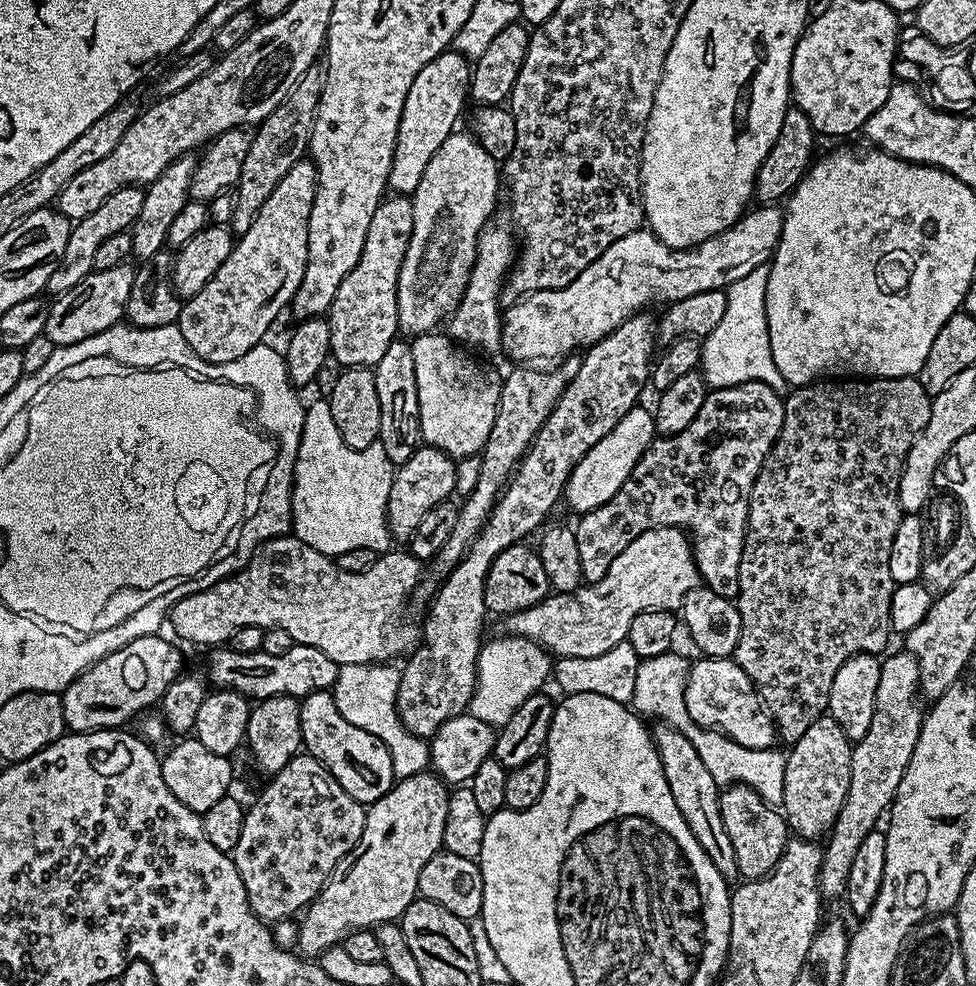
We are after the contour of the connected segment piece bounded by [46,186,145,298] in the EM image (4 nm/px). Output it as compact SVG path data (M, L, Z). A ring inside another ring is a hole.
M140 186L114 190L114 194L110 194L106 202L102 202L102 206L94 210L94 214L73 223L72 233L66 242L66 250L62 254L60 264L54 270L54 274L50 274L50 282L46 289L47 295L50 294L49 297L55 298L66 294L66 290L74 290L74 286L78 286L82 278L93 272L94 253L98 251L98 245L106 238L110 238L110 234L131 229L133 222L138 218L138 210L142 210L144 194L145 189Z

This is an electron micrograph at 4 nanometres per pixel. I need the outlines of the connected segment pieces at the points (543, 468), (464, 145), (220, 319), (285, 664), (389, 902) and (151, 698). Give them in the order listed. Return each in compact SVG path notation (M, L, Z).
M648 310L636 312L630 318L626 318L622 326L618 326L606 338L602 338L583 353L578 374L574 374L574 378L558 398L550 418L546 418L542 430L538 430L534 442L528 447L528 453L516 465L516 471L501 491L482 530L474 537L472 545L464 551L464 557L455 564L447 576L443 577L441 584L444 585L437 590L436 597L428 608L428 617L424 620L424 632L422 628L422 639L411 655L403 661L405 664L402 664L400 673L401 685L398 686L397 692L397 712L398 718L410 734L431 738L443 724L450 722L450 718L467 713L468 703L476 689L476 663L482 647L480 634L484 630L484 616L489 615L484 597L486 574L494 558L498 558L502 550L527 541L529 539L527 536L532 531L535 533L549 519L547 516L551 514L552 507L556 503L558 505L561 503L564 487L568 484L576 463L591 448L598 446L598 442L602 442L602 438L606 438L606 434L610 434L610 430L614 430L618 422L622 422L622 418L631 408L637 407L639 400L636 399L639 398L644 384L646 388L649 383L654 353L658 348L658 320L650 313L651 311Z
M453 130L446 142L438 146L422 174L422 182L418 182L410 196L414 206L414 234L410 234L410 246L406 246L406 258L402 258L402 270L398 274L398 322L403 331L411 334L439 329L439 324L441 327L458 306L476 261L480 232L493 219L496 195L502 192L502 172L496 159L479 144L475 135L460 131Z
M307 159L297 160L290 170L286 170L286 178L274 186L274 194L262 202L262 210L258 210L258 218L254 218L254 226L246 230L233 243L230 258L218 266L218 274L198 290L198 294L187 297L180 305L179 326L182 338L202 358L211 364L234 362L234 358L242 358L246 350L256 348L259 340L268 332L268 327L280 316L280 311L291 305L294 294L302 282L302 274L308 265L308 223L310 210L314 206L316 193L316 168Z
M293 643L292 648L286 650L286 654L266 654L262 651L255 652L254 654L238 654L233 648L227 646L217 647L213 652L216 653L208 660L207 679L217 689L232 689L256 702L266 698L274 698L275 696L303 698L309 696L311 692L327 692L333 687L340 670L340 665L334 662L334 658L322 654L322 650L318 650L314 646L298 643Z
M425 770L412 777L397 779L391 790L382 794L374 803L367 805L362 826L362 838L334 866L330 878L325 882L319 896L308 905L303 913L304 920L299 921L299 951L308 958L318 958L327 948L343 945L344 939L358 928L375 929L380 924L399 921L406 906L417 899L418 874L422 874L422 866L434 858L436 852L444 847L444 831L446 830L446 806L450 788L445 781L431 771Z
M162 636L134 638L134 642L94 662L64 689L62 697L69 733L120 730L128 726L136 715L135 720L147 713L151 704L152 707L159 705L168 687L182 675L183 668L180 667L184 664L179 650L175 648L177 645L171 639L163 640Z

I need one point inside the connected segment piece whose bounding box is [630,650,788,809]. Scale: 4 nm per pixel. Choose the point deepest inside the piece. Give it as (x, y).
(659, 688)

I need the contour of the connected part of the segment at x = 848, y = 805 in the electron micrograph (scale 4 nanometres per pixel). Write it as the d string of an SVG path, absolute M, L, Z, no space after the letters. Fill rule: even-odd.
M907 650L880 660L878 691L874 693L874 718L870 718L870 730L852 745L850 758L850 790L846 802L834 822L830 835L823 845L824 858L820 867L820 894L825 901L840 900L850 878L850 866L856 851L862 847L862 838L877 831L876 824L885 819L892 807L892 799L898 794L898 782L910 766L914 746L918 746L918 734L924 725L925 709L920 708L920 671L918 662Z

